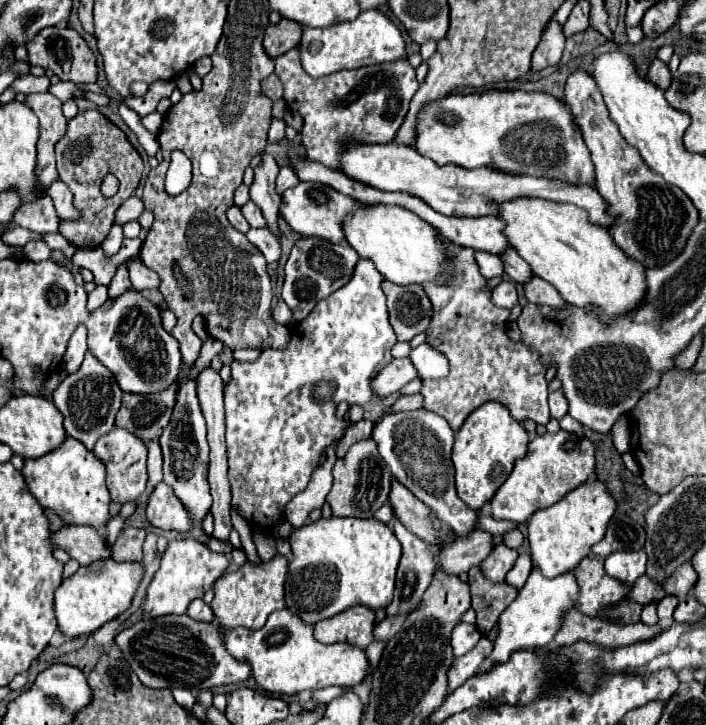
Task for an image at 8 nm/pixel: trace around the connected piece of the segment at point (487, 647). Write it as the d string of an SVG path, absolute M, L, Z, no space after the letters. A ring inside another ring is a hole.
M481 637L481 641L477 643L477 647L473 651L469 651L467 655L459 657L453 667L449 669L449 693L451 689L463 685L463 681L467 681L467 677L473 677L479 669L479 665L487 659L487 655L491 655L493 649L493 641L487 637Z

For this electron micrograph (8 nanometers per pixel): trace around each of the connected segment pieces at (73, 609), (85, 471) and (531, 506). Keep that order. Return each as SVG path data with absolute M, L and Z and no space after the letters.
M113 557L79 567L79 571L73 577L63 579L61 587L55 593L55 615L59 629L69 637L79 637L89 635L107 621L119 617L123 611L129 609L143 579L143 573L143 563L119 563Z
M69 437L55 451L39 459L27 459L23 475L29 491L41 503L41 507L55 511L65 521L65 525L89 525L101 531L111 519L111 497L105 485L103 461L99 461L93 451L83 447L81 441Z
M559 431L555 435L551 433L537 435L529 443L527 455L515 461L515 469L493 495L491 515L495 519L509 519L509 521L525 523L535 511L555 505L571 489L585 483L587 477L595 471L593 453L595 453L595 447L585 435L575 435L567 431Z

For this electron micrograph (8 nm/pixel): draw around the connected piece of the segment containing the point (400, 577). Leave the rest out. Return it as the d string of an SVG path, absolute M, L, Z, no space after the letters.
M399 521L395 523L393 531L403 545L403 557L397 569L393 601L385 609L387 617L411 613L421 603L421 597L429 587L431 575L435 571L433 551L423 539L409 533Z

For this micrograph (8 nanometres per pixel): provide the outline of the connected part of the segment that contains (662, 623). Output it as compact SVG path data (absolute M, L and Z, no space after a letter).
M665 595L661 601L659 601L659 627L667 627L671 621L673 621L673 611L675 607L679 605L679 599L675 595Z

